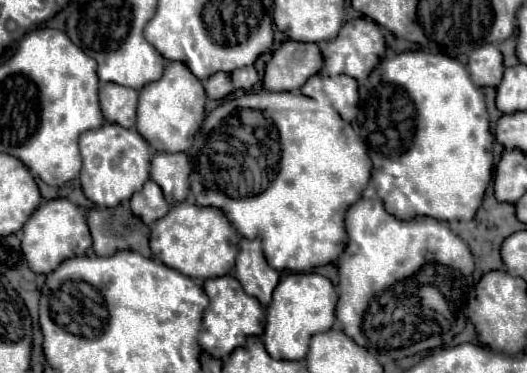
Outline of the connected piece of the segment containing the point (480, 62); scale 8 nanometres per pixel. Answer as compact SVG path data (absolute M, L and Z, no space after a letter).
M494 44L472 50L468 56L468 70L476 86L494 86L496 88L504 72L502 52Z

